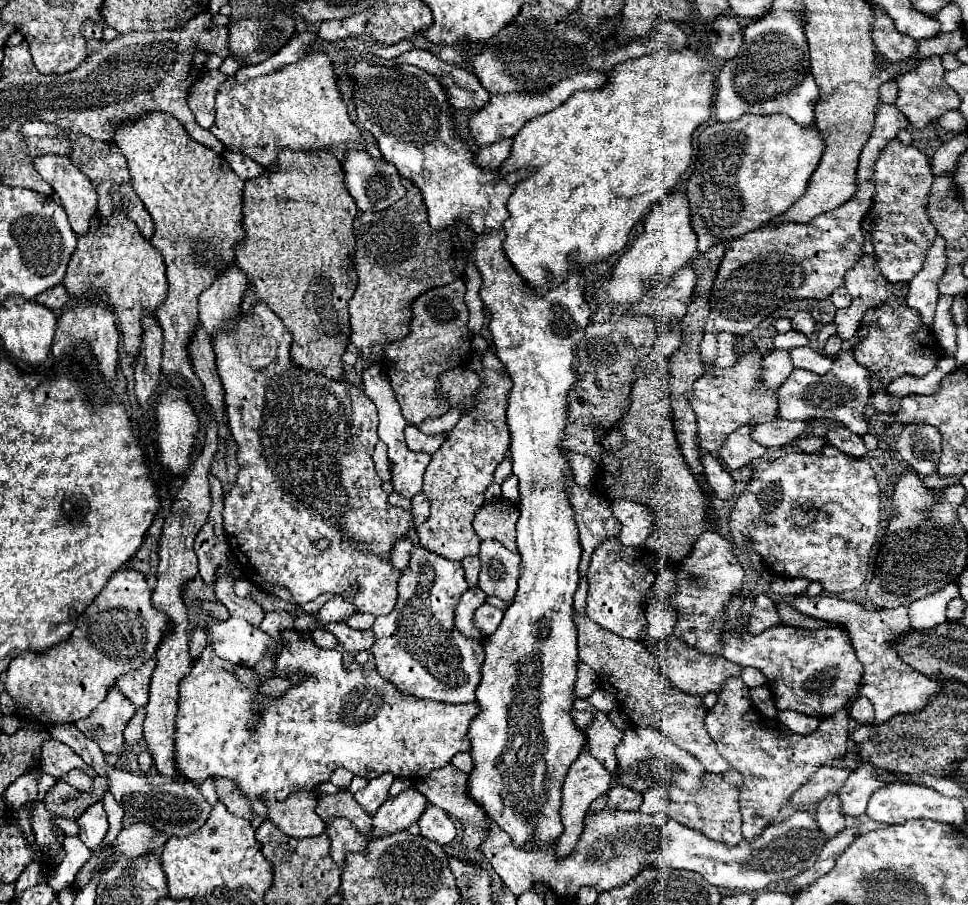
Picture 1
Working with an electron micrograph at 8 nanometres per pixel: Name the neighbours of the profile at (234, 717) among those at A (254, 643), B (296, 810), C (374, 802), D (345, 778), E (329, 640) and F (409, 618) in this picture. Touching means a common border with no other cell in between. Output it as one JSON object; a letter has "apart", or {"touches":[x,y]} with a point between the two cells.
{"A":{"touches":[225,659]},"B":{"touches":[281,800]},"C":{"touches":[382,774]},"D":{"touches":[343,768]},"E":{"touches":[319,647]},"F":{"touches":[417,696]}}

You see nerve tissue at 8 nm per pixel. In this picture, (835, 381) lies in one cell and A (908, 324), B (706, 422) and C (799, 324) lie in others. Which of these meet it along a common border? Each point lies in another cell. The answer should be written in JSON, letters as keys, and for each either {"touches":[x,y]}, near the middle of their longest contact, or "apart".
{"A":{"touches":[857,361]},"B":{"touches":[777,404]},"C":"apart"}

